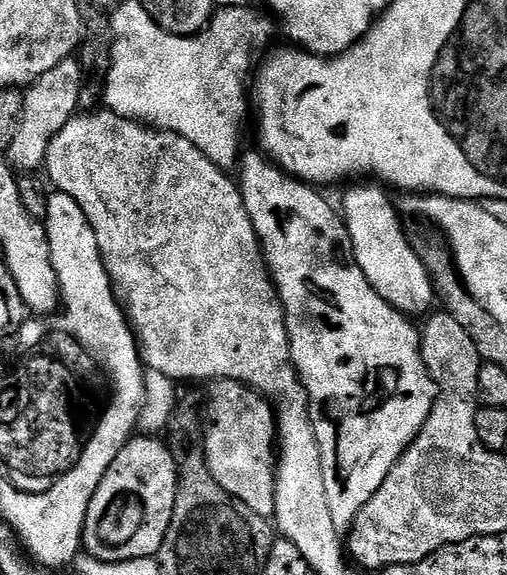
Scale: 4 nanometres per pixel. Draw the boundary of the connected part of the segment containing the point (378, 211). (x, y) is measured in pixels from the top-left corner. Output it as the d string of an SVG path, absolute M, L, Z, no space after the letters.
M368 184L350 189L344 198L342 206L340 205L342 219L350 238L353 261L364 272L365 278L372 284L377 294L382 299L388 300L394 308L407 316L415 316L414 314L422 313L422 315L425 315L431 309L429 306L435 305L436 302L434 286L430 282L430 277L424 268L423 262L416 256L416 252L410 244L407 231L405 228L404 230L402 228L400 222L402 218L393 199L390 200L388 198L386 194L388 192L383 187L376 184L373 185Z

